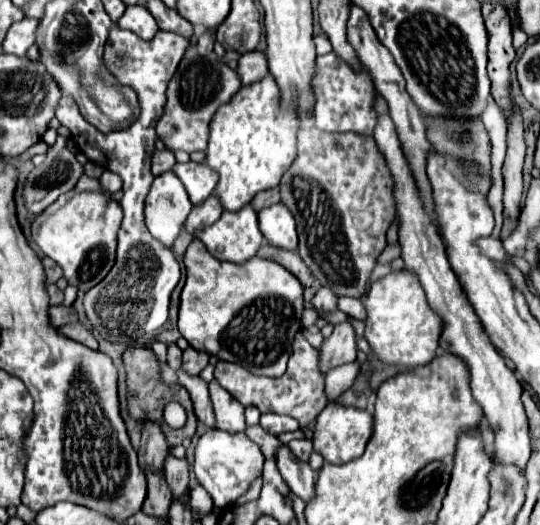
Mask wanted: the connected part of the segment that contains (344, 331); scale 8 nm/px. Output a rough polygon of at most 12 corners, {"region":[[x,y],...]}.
{"region":[[352,317],[320,347],[322,373],[356,359]]}

